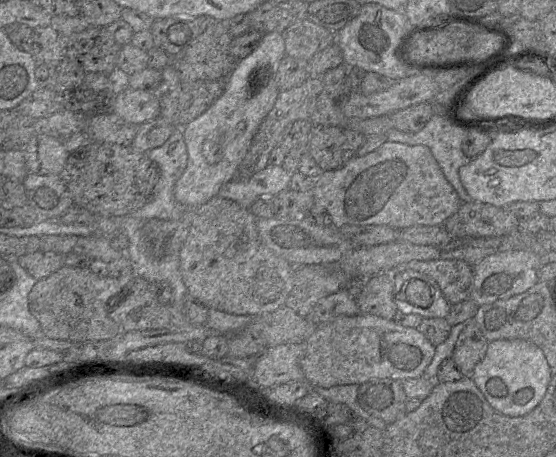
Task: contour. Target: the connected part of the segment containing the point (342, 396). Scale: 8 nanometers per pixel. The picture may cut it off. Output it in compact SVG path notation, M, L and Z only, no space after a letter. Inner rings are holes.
M337 385L329 388L325 387L312 387L312 390L319 393L326 399L327 402L342 403L345 404L353 413L353 416L358 416L367 421L369 426L376 427L384 430L387 425L383 420L372 416L366 412L359 405L357 401L357 392L359 385Z

